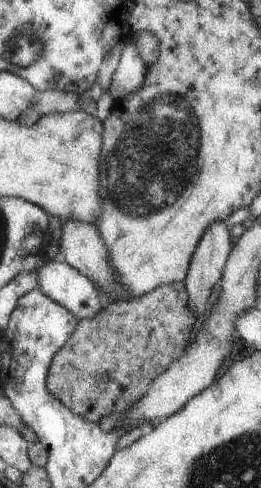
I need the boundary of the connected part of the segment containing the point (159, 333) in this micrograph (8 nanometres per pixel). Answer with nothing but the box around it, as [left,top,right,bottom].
[47,283,196,422]

